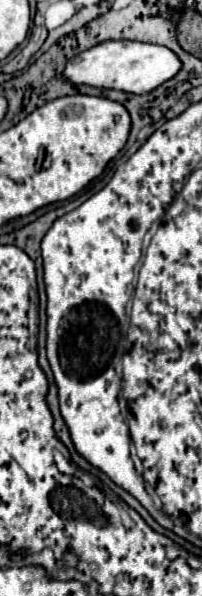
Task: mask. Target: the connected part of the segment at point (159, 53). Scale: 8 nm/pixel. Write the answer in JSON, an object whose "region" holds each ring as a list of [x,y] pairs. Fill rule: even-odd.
{"region":[[[105,41],[71,59],[65,67],[65,77],[67,81],[77,85],[85,83],[101,89],[117,89],[133,95],[143,95],[167,83],[179,71],[181,71],[179,57],[163,45],[141,41]]]}

